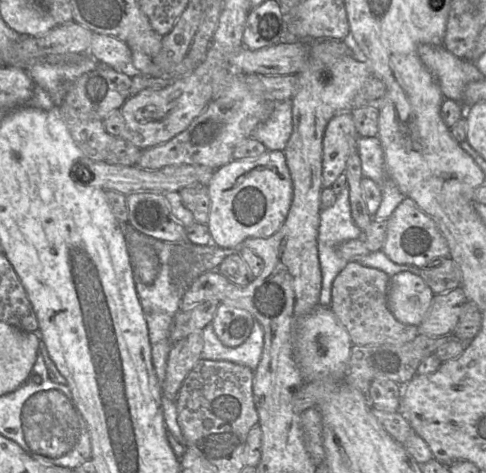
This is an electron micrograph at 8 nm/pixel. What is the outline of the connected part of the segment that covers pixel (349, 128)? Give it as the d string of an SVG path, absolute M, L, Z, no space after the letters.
M349 112L339 113L328 122L323 137L323 187L331 188L333 182L344 173L359 137Z

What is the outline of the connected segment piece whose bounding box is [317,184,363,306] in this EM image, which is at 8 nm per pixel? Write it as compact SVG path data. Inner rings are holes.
M348 186L336 194L335 203L320 211L317 237L318 257L322 274L322 286L318 306L329 306L333 280L346 266L336 250L337 245L347 240L362 238L363 231L351 216Z

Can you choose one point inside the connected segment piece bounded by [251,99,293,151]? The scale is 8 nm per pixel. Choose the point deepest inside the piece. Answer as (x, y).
(274, 133)

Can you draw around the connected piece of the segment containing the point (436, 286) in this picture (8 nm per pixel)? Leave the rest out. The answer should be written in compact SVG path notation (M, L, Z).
M450 257L436 258L420 270L420 276L434 295L462 286L462 274Z

